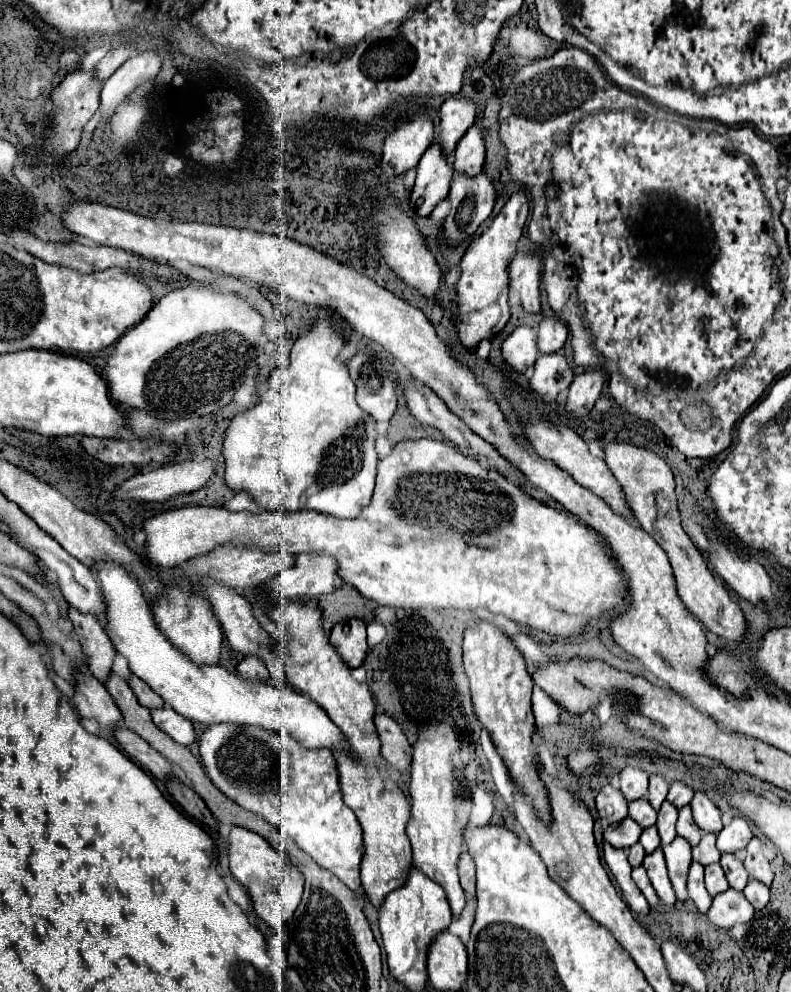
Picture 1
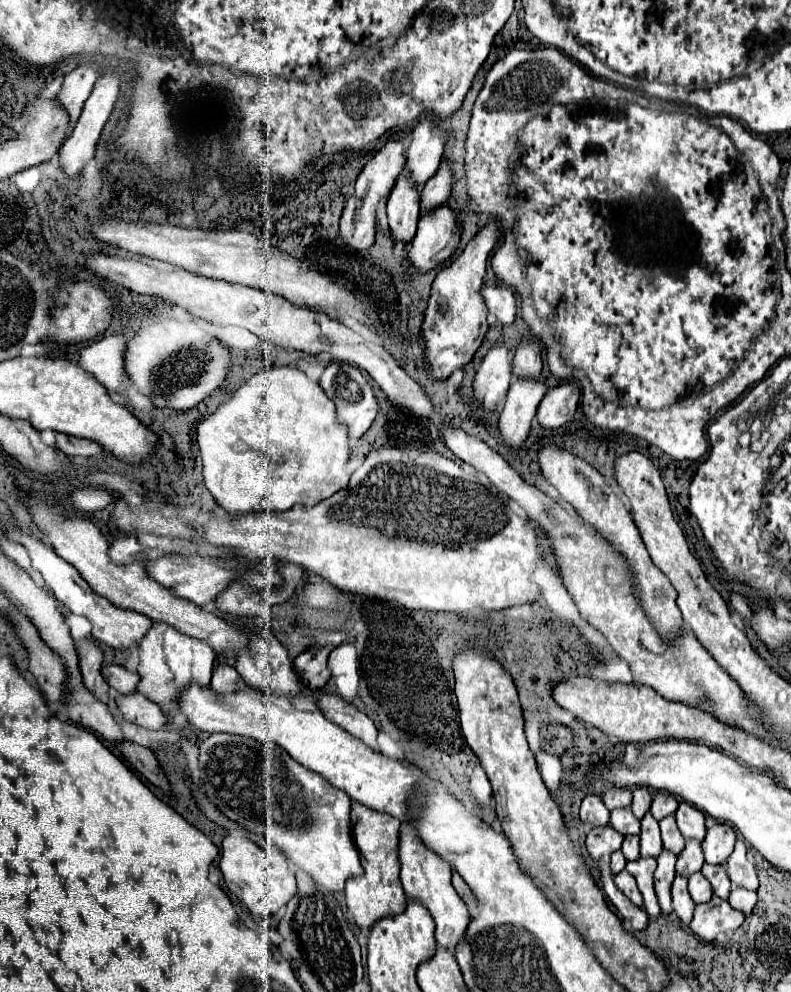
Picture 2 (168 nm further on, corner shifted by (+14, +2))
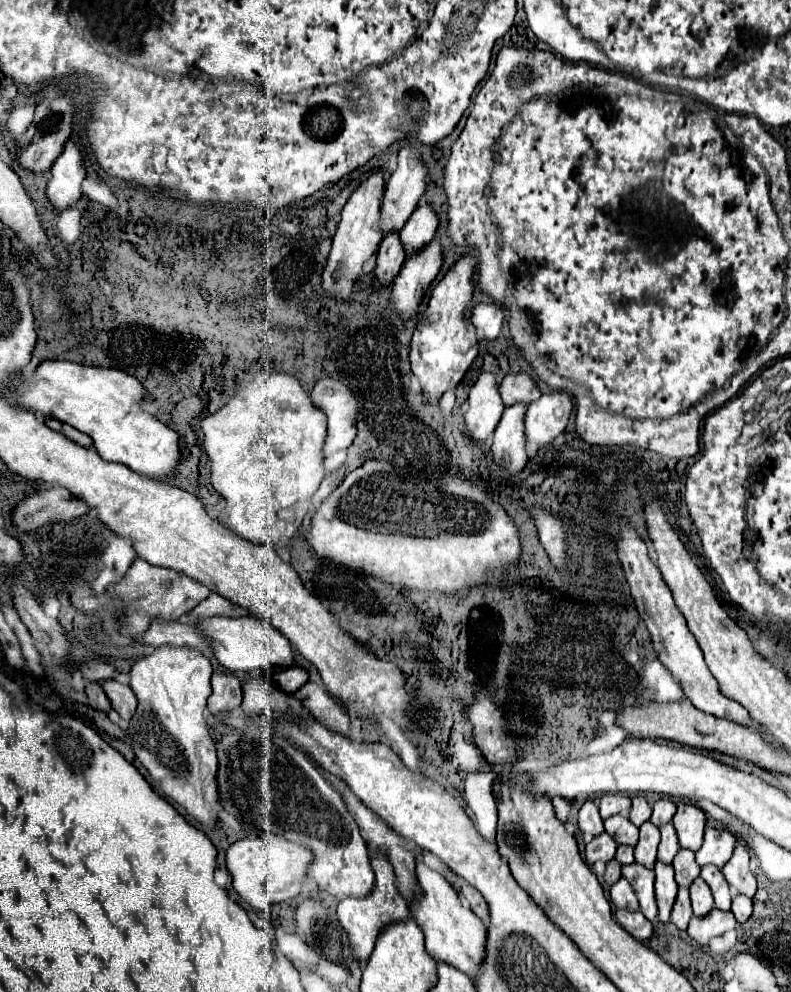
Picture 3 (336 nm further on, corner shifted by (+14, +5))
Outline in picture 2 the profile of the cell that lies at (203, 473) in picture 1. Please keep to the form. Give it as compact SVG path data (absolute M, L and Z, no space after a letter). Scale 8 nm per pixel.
M79 487L71 493L71 505L79 511L85 513L93 513L99 509L105 509L107 505L111 505L111 495L107 491L101 489L93 489L93 487Z

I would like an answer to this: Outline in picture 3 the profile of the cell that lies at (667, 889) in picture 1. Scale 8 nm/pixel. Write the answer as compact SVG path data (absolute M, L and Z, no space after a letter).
M633 862L629 866L623 866L623 876L631 882L633 890L637 890L637 898L639 898L639 906L641 912L655 922L657 918L657 904L655 904L655 894L653 894L653 878L655 872Z

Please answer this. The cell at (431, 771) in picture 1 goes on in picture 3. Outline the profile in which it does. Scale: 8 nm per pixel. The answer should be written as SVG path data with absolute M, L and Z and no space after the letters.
M417 854L417 884L421 894L415 896L409 910L417 924L423 928L425 934L425 948L427 952L437 958L437 962L449 962L451 966L459 968L467 976L475 976L483 956L485 956L485 938L487 928L481 918L477 918L469 908L465 908L453 890L453 886L435 870L423 864L423 856Z

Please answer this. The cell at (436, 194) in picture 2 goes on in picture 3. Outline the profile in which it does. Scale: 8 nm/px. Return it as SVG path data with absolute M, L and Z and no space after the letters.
M421 202L411 214L411 220L407 220L405 228L401 228L399 232L401 242L405 242L407 254L423 248L435 236L437 224L439 224L439 218L433 206L429 202Z

